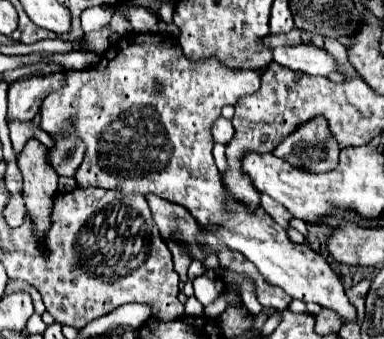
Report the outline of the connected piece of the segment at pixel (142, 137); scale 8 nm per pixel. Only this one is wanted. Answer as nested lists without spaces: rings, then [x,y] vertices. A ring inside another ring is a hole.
[[[129,33],[125,39],[119,39],[107,49],[97,69],[65,73],[65,85],[59,91],[49,93],[43,101],[41,127],[49,133],[63,131],[65,123],[73,123],[77,127],[79,137],[87,145],[85,159],[77,171],[79,189],[101,187],[117,189],[121,193],[155,193],[161,199],[183,205],[189,213],[193,213],[199,225],[213,231],[231,249],[241,251],[269,283],[281,287],[293,299],[313,301],[335,311],[343,323],[355,323],[357,311],[349,303],[341,279],[323,255],[313,251],[309,245],[291,243],[285,229],[277,225],[261,207],[251,213],[245,205],[233,201],[221,181],[219,169],[215,167],[211,155],[211,125],[217,117],[221,117],[221,109],[225,105],[235,105],[239,97],[255,93],[259,89],[259,79],[257,71],[237,73],[237,69],[225,69],[225,65],[221,65],[215,57],[209,57],[209,61],[189,61],[175,37],[163,33]],[[155,83],[163,85],[163,93],[153,91]]]

